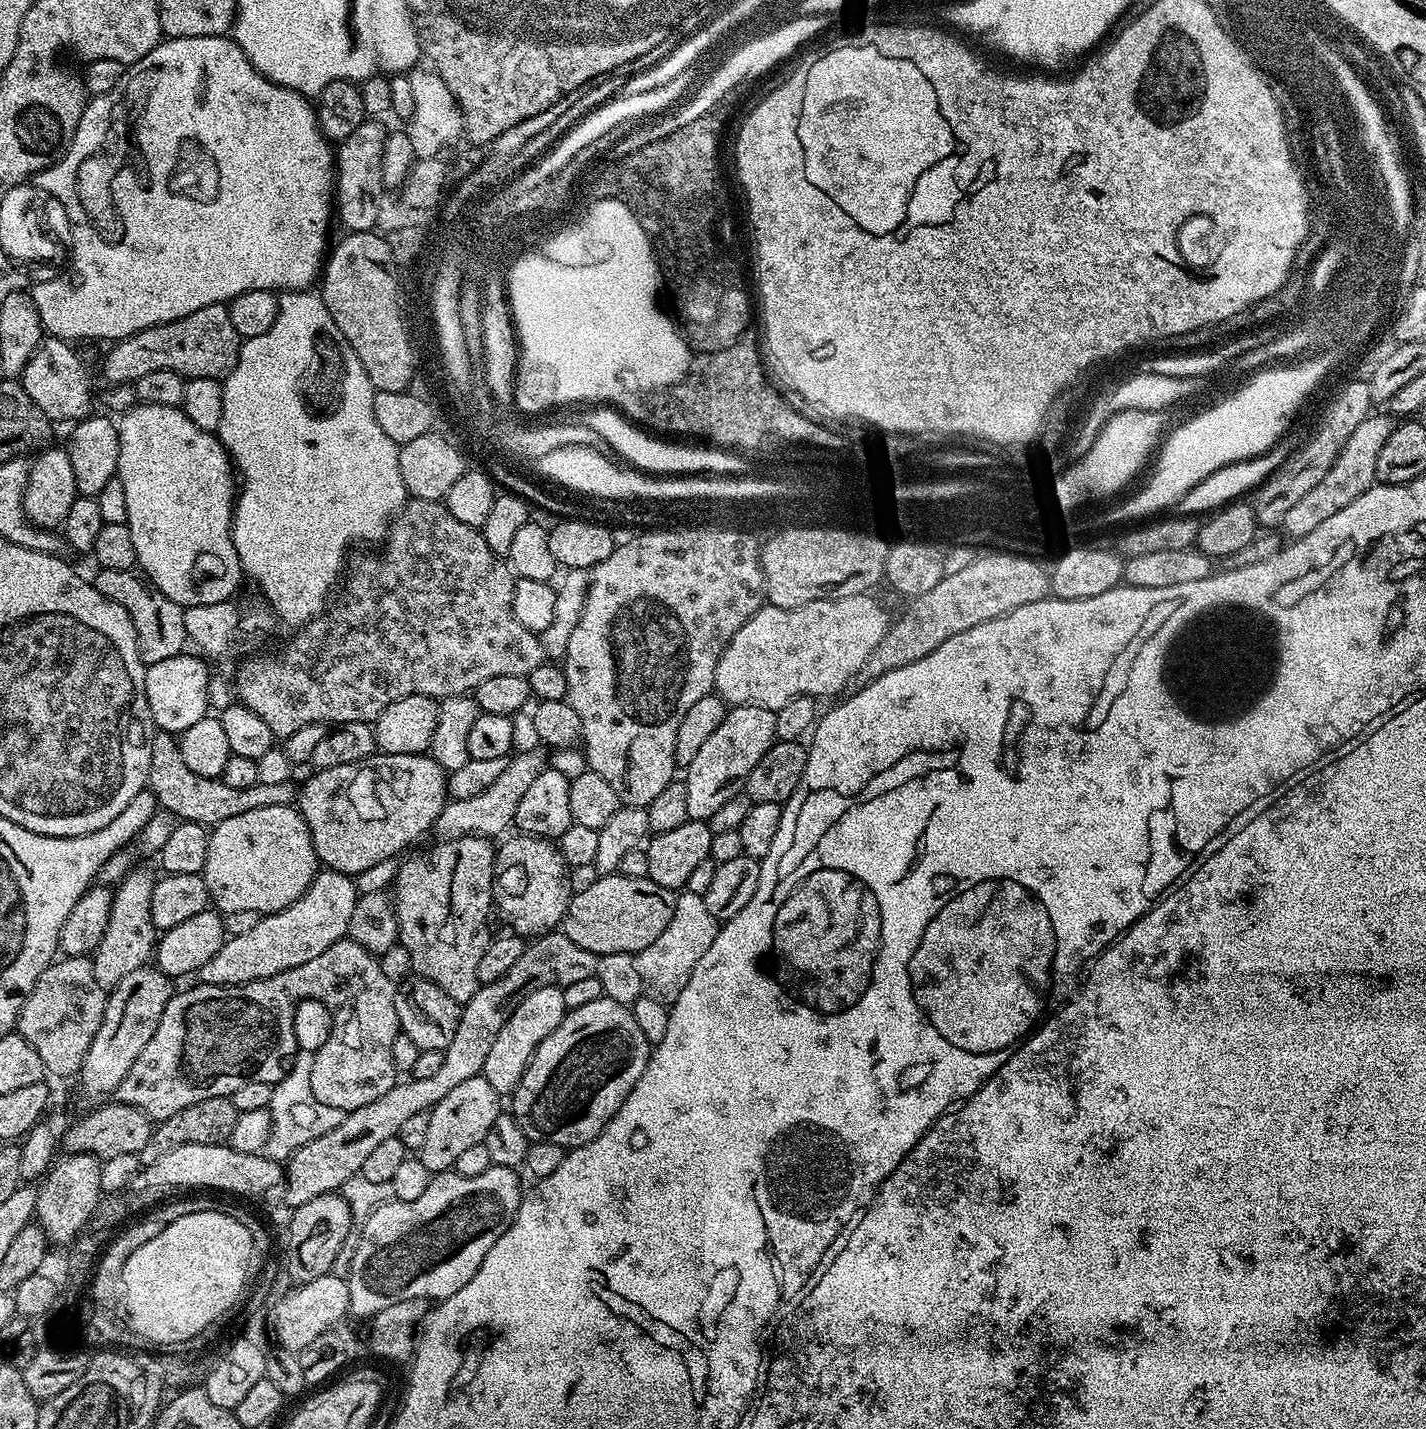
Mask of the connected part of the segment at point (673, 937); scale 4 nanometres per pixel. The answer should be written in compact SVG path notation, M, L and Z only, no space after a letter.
M681 891L676 898L674 918L670 918L666 930L662 930L662 934L658 934L658 938L650 942L646 950L635 953L637 970L644 987L643 995L671 1006L678 994L686 990L686 982L690 982L694 966L698 966L702 954L710 950L710 942L714 942L720 933L720 925L721 921L716 920L710 910L706 910L703 896Z

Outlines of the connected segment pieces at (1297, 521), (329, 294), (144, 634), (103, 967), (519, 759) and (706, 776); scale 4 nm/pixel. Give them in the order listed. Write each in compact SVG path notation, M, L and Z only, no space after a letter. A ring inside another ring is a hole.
M1369 414L1362 422L1362 426L1355 428L1354 434L1350 434L1346 446L1342 446L1342 454L1338 454L1334 466L1330 466L1330 470L1326 470L1322 482L1318 482L1318 486L1314 486L1310 490L1310 494L1305 494L1286 514L1282 525L1285 537L1288 535L1288 538L1295 538L1310 534L1310 530L1322 526L1322 522L1326 522L1326 518L1338 514L1338 510L1342 510L1342 506L1350 506L1350 502L1354 502L1354 498L1358 498L1358 494L1362 494L1367 488L1377 483L1378 450L1382 450L1386 438L1390 438L1394 420L1388 414L1376 415Z
M374 230L348 232L345 237L345 240L337 242L336 249L334 244L322 265L322 279L318 284L320 299L324 301L326 310L330 310L330 318L334 318L334 326L342 330L342 338L346 338L354 354L358 354L358 362L362 362L373 388L377 392L409 391L411 384L408 383L413 383L414 377L411 375L411 356L408 353L407 341L403 329L400 329L399 316L396 316L394 273L392 268L385 266L385 262L389 259L389 247L382 246L382 241Z
M100 568L94 576L96 589L106 598L118 602L126 614L130 614L130 622L134 622L136 641L140 656L145 665L165 661L175 655L183 653L189 643L184 621L184 609L178 602L166 598L162 590L155 588L147 576L136 570L106 570Z
M136 868L120 885L115 885L112 893L112 913L106 926L106 934L102 934L102 942L91 953L94 966L94 978L98 978L98 986L111 990L126 978L133 970L145 967L153 959L158 939L158 930L150 918L150 898L154 877L144 868Z
M522 750L509 759L505 772L490 786L490 790L482 790L475 798L449 800L442 814L435 822L434 832L440 840L453 840L463 836L486 836L496 838L499 832L513 827L518 801L524 797L527 788L534 778L546 767L546 756L533 750ZM516 756L516 757L515 757Z
M749 704L729 707L726 718L722 718L722 726L710 734L709 740L698 749L694 762L687 764L685 772L688 773L683 773L688 818L707 822L710 814L719 810L729 798L741 795L744 779L776 741L775 712Z

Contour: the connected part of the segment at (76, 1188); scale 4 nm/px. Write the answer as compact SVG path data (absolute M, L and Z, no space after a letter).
M75 1152L57 1159L38 1188L35 1219L53 1245L64 1246L89 1227L102 1195L101 1161L91 1152Z

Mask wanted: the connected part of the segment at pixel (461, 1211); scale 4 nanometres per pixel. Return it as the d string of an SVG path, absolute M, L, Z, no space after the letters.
M495 1166L475 1178L459 1176L455 1170L437 1172L415 1202L393 1198L375 1208L359 1225L360 1241L352 1252L352 1268L346 1277L351 1315L371 1318L386 1310L386 1306L394 1306L394 1302L406 1302L406 1298L439 1302L450 1298L450 1294L458 1294L474 1278L478 1266L482 1266L482 1258L490 1254L490 1246L506 1234L518 1214L522 1187L516 1175L513 1169Z

